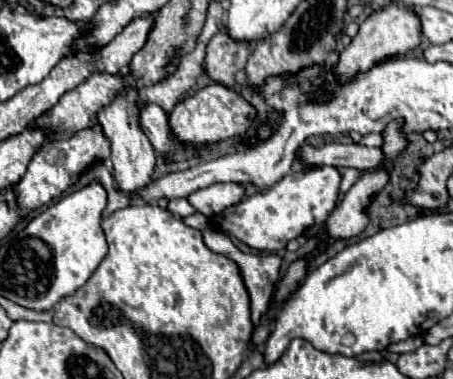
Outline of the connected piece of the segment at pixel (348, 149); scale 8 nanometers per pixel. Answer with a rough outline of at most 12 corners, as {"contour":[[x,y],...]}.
{"contour":[[361,144],[303,146],[307,164],[337,168],[377,168],[381,148]]}

